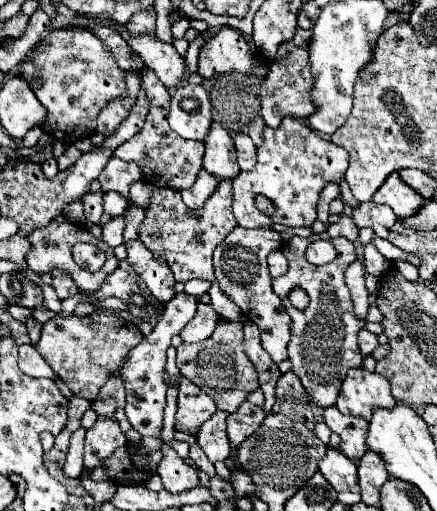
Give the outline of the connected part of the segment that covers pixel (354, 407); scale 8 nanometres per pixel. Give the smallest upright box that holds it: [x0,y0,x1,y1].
[337,367,397,421]

